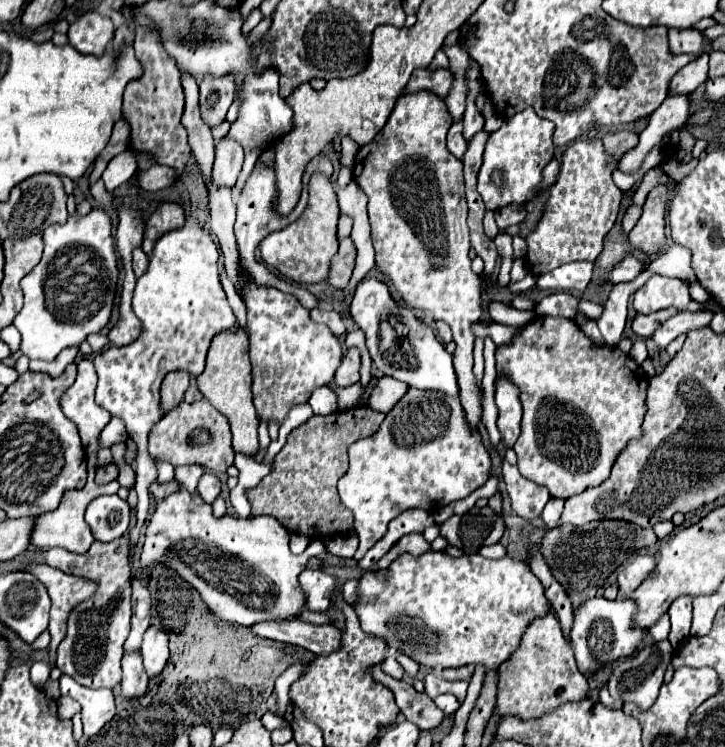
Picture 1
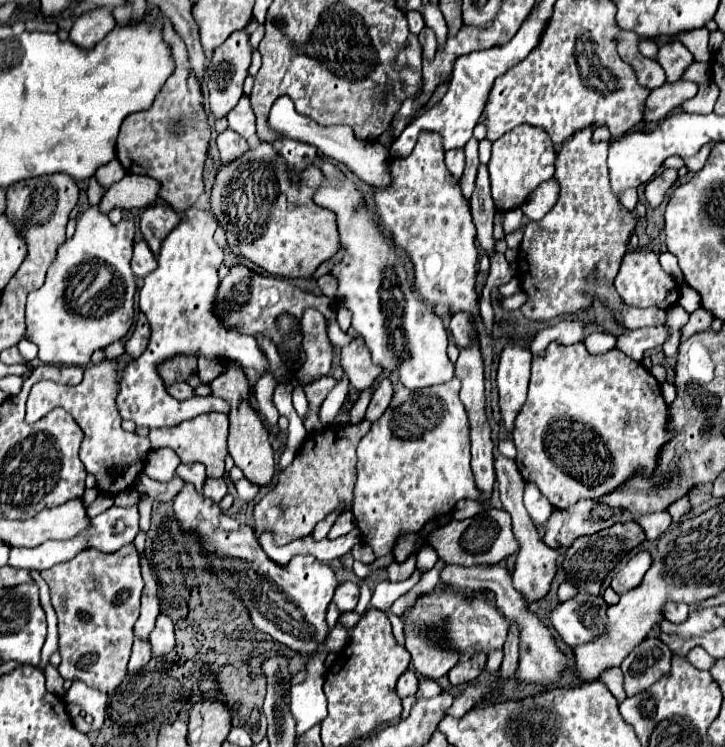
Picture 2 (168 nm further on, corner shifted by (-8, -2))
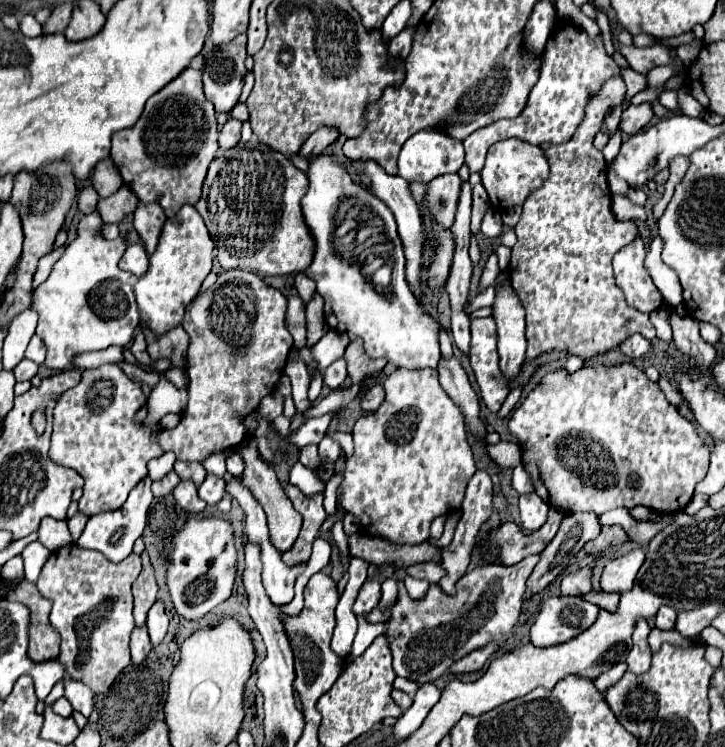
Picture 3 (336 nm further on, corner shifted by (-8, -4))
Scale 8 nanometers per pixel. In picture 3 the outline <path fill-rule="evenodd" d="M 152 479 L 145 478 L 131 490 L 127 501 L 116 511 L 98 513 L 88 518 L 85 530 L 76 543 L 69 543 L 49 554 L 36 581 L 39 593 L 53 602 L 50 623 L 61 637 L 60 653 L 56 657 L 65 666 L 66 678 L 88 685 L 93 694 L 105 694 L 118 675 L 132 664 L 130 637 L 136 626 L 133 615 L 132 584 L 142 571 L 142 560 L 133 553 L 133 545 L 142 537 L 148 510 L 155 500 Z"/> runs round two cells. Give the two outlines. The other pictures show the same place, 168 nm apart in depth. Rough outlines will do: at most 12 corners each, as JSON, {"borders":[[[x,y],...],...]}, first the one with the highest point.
{"borders":[[[152,479],[116,511],[88,518],[78,547],[112,563],[133,552],[155,500]],[[69,543],[36,581],[66,678],[97,697],[132,664],[132,584]]]}

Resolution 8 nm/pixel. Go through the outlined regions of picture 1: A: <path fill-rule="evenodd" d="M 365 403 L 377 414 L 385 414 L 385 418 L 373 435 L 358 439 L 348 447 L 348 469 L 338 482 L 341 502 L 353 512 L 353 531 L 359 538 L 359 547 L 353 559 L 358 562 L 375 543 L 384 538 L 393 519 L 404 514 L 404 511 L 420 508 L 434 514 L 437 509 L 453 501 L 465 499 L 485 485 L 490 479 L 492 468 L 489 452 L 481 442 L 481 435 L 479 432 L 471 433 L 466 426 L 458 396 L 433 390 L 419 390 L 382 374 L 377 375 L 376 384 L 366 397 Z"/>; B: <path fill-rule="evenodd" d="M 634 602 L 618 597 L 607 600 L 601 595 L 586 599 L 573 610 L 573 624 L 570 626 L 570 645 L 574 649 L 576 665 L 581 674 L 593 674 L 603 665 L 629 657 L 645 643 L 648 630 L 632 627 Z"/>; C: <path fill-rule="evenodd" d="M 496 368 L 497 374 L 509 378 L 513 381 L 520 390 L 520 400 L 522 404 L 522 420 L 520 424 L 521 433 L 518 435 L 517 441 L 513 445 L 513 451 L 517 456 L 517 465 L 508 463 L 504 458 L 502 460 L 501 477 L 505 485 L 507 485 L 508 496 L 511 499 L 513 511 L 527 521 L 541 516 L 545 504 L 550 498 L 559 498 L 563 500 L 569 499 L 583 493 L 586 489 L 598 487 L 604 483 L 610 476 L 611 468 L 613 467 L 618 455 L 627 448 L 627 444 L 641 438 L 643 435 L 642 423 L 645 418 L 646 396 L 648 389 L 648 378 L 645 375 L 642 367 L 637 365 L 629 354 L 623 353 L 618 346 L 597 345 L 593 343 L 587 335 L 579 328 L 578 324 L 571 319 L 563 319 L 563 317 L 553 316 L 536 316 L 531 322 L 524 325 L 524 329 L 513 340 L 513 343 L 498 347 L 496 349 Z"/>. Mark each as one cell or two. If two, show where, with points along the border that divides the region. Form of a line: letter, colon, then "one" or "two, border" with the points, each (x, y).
A: two, border (408, 386), (397, 400), (386, 414)
B: one
C: two, border (516, 465), (517, 469), (526, 478), (538, 485), (542, 485), (550, 497)

